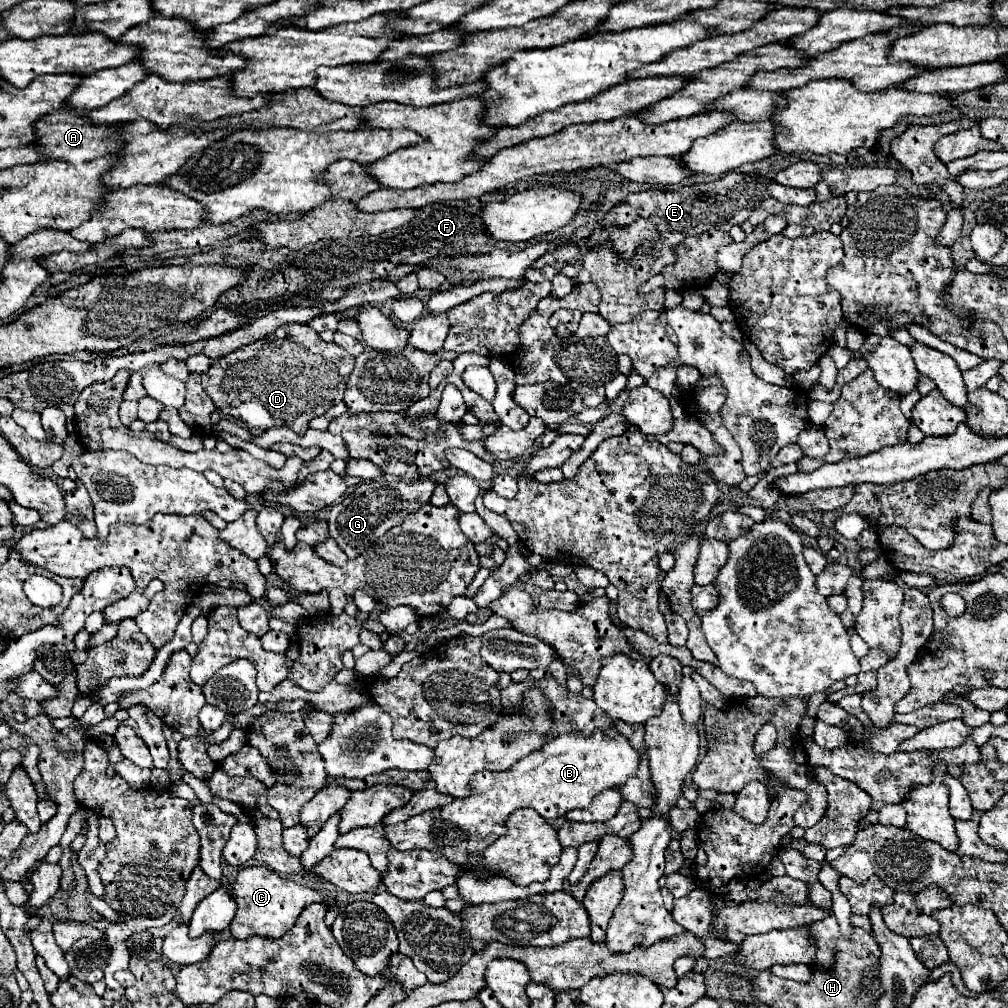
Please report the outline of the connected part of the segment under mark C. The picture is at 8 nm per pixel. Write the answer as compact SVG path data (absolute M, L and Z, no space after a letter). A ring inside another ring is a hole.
M264 866L242 868L232 886L232 896L238 904L236 916L230 924L234 938L248 938L248 936L280 938L296 924L300 912L306 906L310 906L314 902L320 902L326 908L332 906L328 896L322 896L320 892L316 892L312 888L306 888L288 878L282 878L278 872L272 872L270 868L264 868Z

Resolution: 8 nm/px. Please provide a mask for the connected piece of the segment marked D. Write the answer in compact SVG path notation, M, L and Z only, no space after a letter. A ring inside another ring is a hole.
M292 322L276 328L274 332L252 344L246 344L244 348L238 348L236 352L218 358L210 366L210 370L202 374L202 386L222 414L238 418L246 422L250 428L268 430L272 426L288 426L294 432L302 434L308 430L308 422L314 416L320 416L334 404L342 402L346 380L352 368L354 358L346 354L344 348L340 348L334 342L320 340L320 336L310 326Z

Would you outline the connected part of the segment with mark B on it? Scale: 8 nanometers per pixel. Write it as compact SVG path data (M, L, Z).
M600 730L592 732L590 736L586 732L568 732L568 734L552 738L544 748L540 748L540 752L532 752L532 754L520 758L508 770L502 770L502 772L490 772L490 770L476 772L470 780L470 784L472 784L472 794L470 796L466 796L462 800L456 798L452 804L446 804L442 808L436 808L436 810L422 812L422 814L412 816L410 820L400 822L396 826L384 826L384 836L390 840L390 844L394 848L426 848L430 852L444 854L450 862L454 862L460 868L460 874L456 878L458 894L466 902L472 902L472 904L492 902L492 904L496 904L496 902L506 902L506 900L528 898L532 894L542 894L542 892L552 894L552 892L562 890L564 880L572 872L578 857L576 848L564 848L562 858L552 868L550 878L544 884L530 884L530 886L516 886L512 880L508 880L504 876L492 874L488 870L474 870L474 866L470 864L470 854L482 854L484 848L488 848L488 844L492 844L494 840L504 836L506 834L506 818L512 812L516 812L520 808L534 808L542 818L554 820L554 818L564 816L568 810L588 808L592 798L598 796L600 792L626 784L626 780L636 774L638 766L640 766L640 754L630 746L630 740L622 734L612 738L612 736L606 736Z

